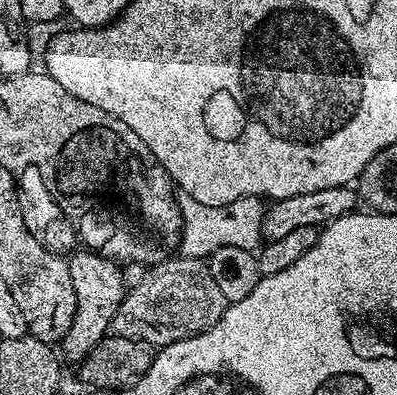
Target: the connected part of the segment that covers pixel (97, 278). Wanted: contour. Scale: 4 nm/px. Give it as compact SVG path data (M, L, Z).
M76 250L70 253L67 265L69 278L73 278L75 313L73 326L69 326L67 333L61 337L64 352L62 355L67 355L72 362L78 362L84 360L93 350L93 346L97 346L112 331L115 315L127 294L128 285L123 284L124 269L120 265L90 250Z

